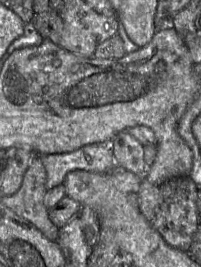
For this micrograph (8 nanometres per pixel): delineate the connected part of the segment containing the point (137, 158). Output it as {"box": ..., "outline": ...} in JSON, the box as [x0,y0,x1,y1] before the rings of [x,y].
{"box":[112,130,148,176],"outline":[[[127,130],[118,133],[112,140],[115,161],[119,167],[135,175],[145,176],[148,166],[145,162],[144,145]]]}

